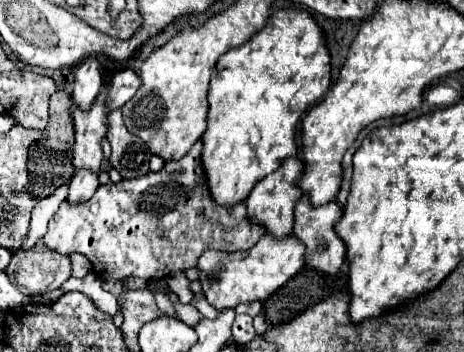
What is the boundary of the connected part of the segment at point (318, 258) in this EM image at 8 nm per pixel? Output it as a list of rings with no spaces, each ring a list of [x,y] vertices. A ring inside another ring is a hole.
[[[303,196],[299,204],[295,206],[295,224],[293,224],[293,236],[305,244],[305,268],[313,268],[317,272],[325,274],[337,274],[343,260],[345,260],[345,244],[335,234],[333,224],[341,218],[343,210],[337,206],[337,202],[329,202],[325,206],[311,206],[309,196]]]

